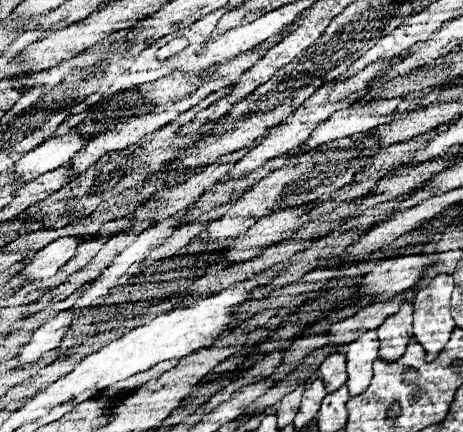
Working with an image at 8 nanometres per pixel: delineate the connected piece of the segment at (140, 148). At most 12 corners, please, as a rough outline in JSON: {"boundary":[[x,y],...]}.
{"boundary":[[230,87],[26,209],[46,229],[88,217],[98,203],[164,169],[198,135],[178,135]]}

